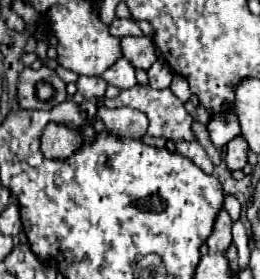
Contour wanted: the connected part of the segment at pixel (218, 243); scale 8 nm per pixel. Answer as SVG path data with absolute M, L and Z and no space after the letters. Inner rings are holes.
M221 210L221 214L215 220L213 234L207 240L207 246L209 246L211 254L227 252L227 248L231 246L231 224L233 224L233 220L229 218L227 210Z

